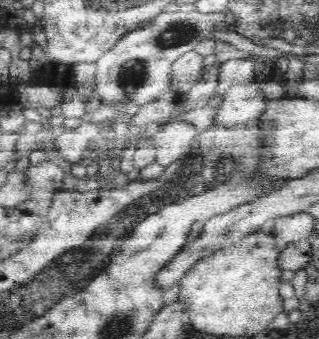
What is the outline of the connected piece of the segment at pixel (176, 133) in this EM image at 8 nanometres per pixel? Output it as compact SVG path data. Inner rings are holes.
M172 123L156 133L156 161L168 165L186 153L192 141L199 135L198 129L192 123Z

